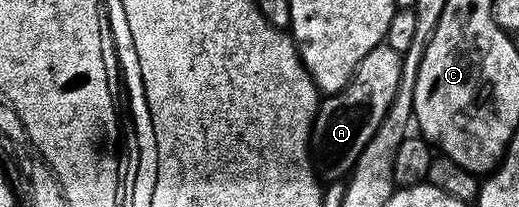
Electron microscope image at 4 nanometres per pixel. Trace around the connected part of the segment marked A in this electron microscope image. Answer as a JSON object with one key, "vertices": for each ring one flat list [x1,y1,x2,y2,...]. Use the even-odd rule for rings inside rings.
{"vertices":[[383,42,375,46,375,50,359,62,349,85,341,92,326,95,318,103,311,144,315,149,315,171,322,181,344,181,357,165,363,146,367,146,367,142,371,142,371,134,379,130,379,122,383,122,383,114,387,114,395,98,395,90,399,90,401,58,402,53,391,50,389,44]]}

